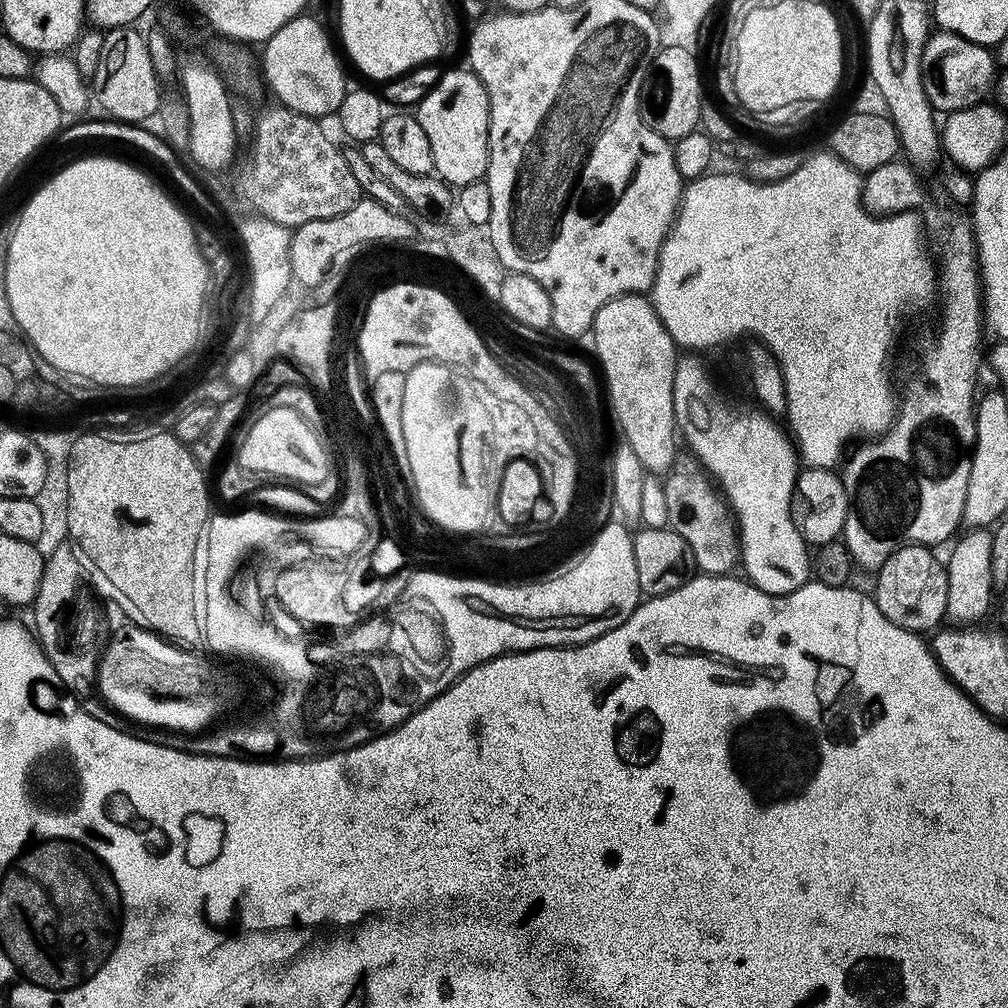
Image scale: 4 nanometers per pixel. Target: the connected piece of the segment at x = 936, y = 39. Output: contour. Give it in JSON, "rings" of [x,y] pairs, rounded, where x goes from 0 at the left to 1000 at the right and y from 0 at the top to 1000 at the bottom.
{"rings":[[[932,29],[926,31],[916,48],[918,68],[932,77],[922,76],[918,80],[921,100],[933,113],[948,111],[975,102],[983,92],[990,74],[990,62],[987,53],[979,46],[954,38],[953,35]]]}

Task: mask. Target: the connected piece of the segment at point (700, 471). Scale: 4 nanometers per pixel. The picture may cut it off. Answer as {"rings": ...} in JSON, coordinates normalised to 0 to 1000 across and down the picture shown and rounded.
{"rings":[[[689,454],[672,455],[658,473],[663,519],[683,540],[689,563],[704,571],[725,568],[734,556],[734,533],[721,496]]]}

